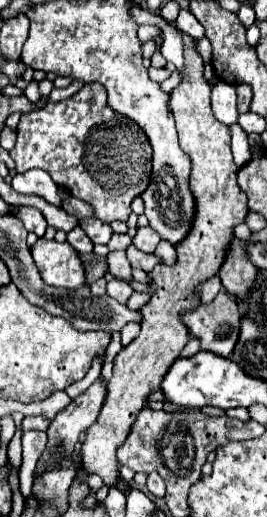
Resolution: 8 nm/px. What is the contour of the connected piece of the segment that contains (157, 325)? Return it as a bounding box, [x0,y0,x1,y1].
[82,35,246,487]

